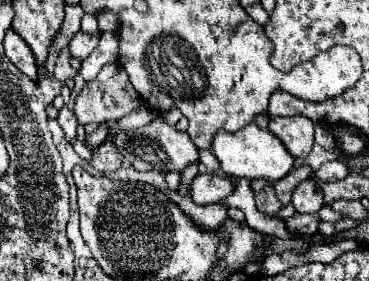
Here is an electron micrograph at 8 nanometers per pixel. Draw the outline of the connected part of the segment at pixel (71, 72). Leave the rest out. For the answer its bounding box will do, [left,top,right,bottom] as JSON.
[54,47,77,82]

